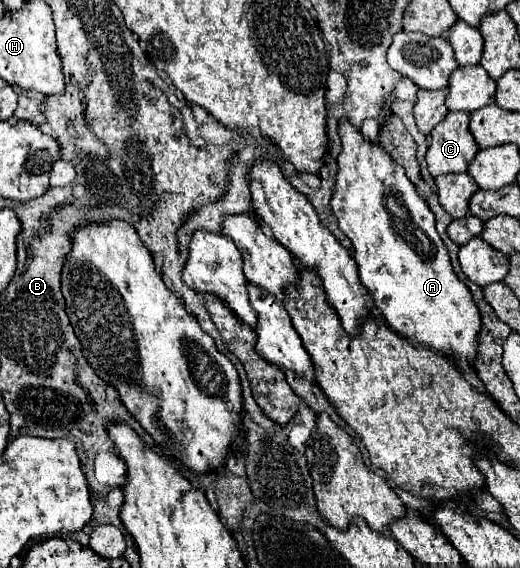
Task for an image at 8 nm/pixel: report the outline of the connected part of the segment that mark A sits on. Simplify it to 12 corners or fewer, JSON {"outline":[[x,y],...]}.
{"outline":[[346,118],[330,200],[410,342],[476,358],[478,308],[434,214]]}

